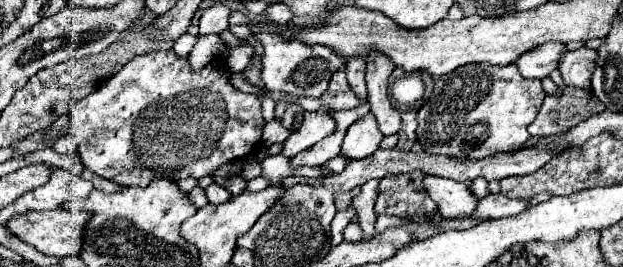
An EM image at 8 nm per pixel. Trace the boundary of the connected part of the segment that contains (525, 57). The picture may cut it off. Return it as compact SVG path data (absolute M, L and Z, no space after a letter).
M546 42L526 54L522 54L522 58L518 58L518 62L514 62L520 70L520 74L524 78L548 78L552 74L552 70L558 68L562 54L566 52L566 44L562 42Z

